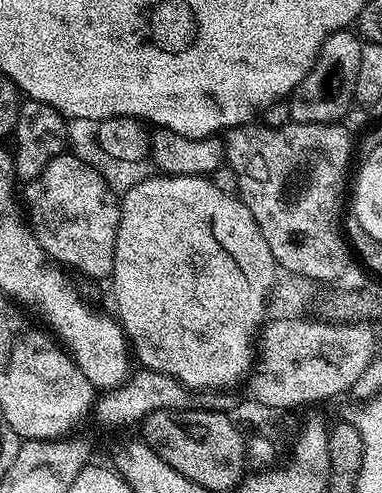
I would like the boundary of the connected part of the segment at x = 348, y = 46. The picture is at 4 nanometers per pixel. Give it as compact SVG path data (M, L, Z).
M353 30L333 32L325 39L313 69L288 97L289 118L292 123L336 124L346 119L344 116L348 114L349 107L355 104L362 45L362 37Z

